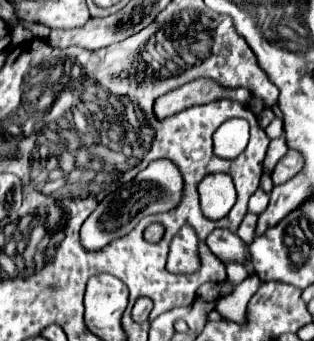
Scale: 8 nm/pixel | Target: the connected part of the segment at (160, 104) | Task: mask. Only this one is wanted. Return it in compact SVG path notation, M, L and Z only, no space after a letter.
M196 79L188 85L182 85L170 93L158 97L154 103L154 113L158 119L166 119L192 105L204 105L204 103L212 103L216 99L232 99L232 101L240 101L246 105L250 99L250 91L224 89L210 79Z

